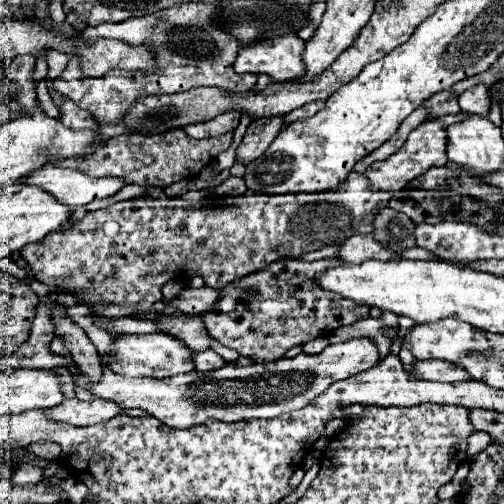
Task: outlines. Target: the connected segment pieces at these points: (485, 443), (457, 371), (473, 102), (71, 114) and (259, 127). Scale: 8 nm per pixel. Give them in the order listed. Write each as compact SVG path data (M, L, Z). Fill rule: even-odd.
M473 431L471 437L467 437L467 457L475 457L477 453L481 453L483 449L487 449L493 443L493 437L489 433L483 431Z
M427 359L427 361L413 361L411 377L417 379L431 379L431 381L465 381L471 379L469 373L457 365L451 365L447 361L439 361L439 359Z
M475 85L475 87L467 89L465 93L459 95L459 105L461 105L461 111L465 111L465 113L477 113L481 117L487 117L489 115L489 105L491 105L487 87L485 85Z
M63 97L59 107L59 121L63 121L63 125L71 127L71 129L97 129L99 125L95 123L95 119L91 117L91 113L87 113L85 109L79 109L79 105L75 105L69 97Z
M281 115L261 117L261 119L251 121L251 125L249 125L239 149L237 149L237 161L247 165L247 161L253 161L261 153L265 153L265 149L277 137L281 127L283 127L283 117Z

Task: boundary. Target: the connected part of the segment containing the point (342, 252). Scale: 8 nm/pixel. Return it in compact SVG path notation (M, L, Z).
M353 235L349 237L347 241L343 241L339 245L339 255L341 259L345 261L351 261L351 263L359 263L359 261L367 261L367 259L381 259L381 261L387 261L387 259L393 259L395 255L391 251L387 251L385 247L381 247L373 235Z

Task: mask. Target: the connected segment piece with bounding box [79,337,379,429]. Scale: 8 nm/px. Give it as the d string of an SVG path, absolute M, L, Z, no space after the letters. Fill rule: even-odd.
M371 337L349 339L345 343L329 345L319 355L297 355L293 359L279 359L267 365L249 365L237 367L227 363L215 371L189 371L175 377L155 379L155 377L123 377L103 369L103 381L91 385L85 377L79 377L95 397L111 399L125 409L139 407L149 415L157 417L165 425L173 425L177 429L189 429L195 425L203 425L209 419L217 421L243 421L243 419L271 419L279 413L289 413L309 405L317 395L327 391L327 387L343 377L351 377L361 373L363 369L371 369L379 361L377 345Z

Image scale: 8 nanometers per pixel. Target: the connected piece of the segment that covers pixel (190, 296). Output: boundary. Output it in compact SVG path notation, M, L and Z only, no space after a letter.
M187 287L179 293L179 297L175 297L171 301L171 305L175 305L177 309L181 309L187 315L199 315L201 317L217 303L217 299L219 299L219 289Z

